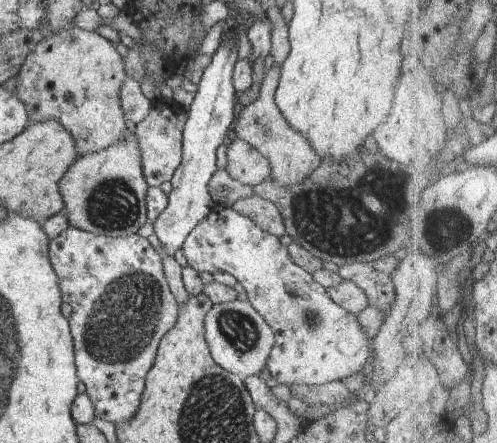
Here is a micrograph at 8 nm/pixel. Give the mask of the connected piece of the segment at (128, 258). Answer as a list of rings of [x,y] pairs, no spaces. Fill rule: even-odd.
[[[69,226],[64,232],[50,241],[49,258],[56,276],[58,284],[62,290],[64,301],[72,307],[72,316],[70,316],[70,329],[75,345],[75,364],[80,381],[86,385],[86,394],[94,404],[95,417],[98,417],[115,426],[120,422],[128,422],[134,418],[134,414],[140,408],[142,394],[145,390],[145,380],[148,372],[154,365],[154,360],[159,348],[160,340],[176,325],[179,319],[179,305],[176,303],[172,292],[169,290],[166,277],[163,272],[162,256],[160,256],[146,238],[138,234],[132,234],[126,237],[108,237],[104,235],[94,235],[93,233]]]

